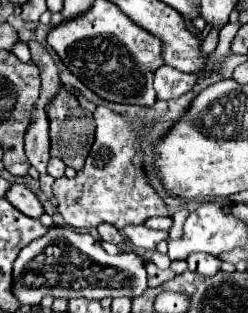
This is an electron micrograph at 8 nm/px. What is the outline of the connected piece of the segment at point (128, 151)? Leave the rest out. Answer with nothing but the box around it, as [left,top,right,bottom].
[53,107,167,231]

